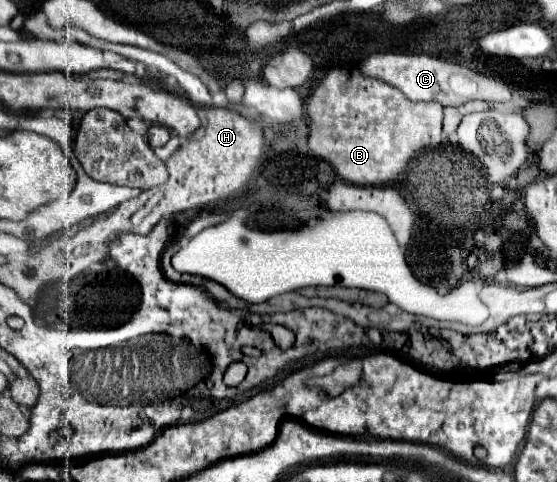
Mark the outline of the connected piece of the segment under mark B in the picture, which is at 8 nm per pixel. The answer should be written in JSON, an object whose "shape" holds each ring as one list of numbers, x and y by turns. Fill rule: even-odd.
{"shape":[[332,69,328,81,322,81,310,95,306,109,310,117,310,135,308,135,310,153,326,159,344,181,354,185,382,185,386,181,392,181,408,167,408,161,414,159,418,151,422,151,424,147,436,147,444,141,442,105,410,101,408,97,404,97,404,93,400,93,400,89,380,79,366,77,358,69,348,73]]}

